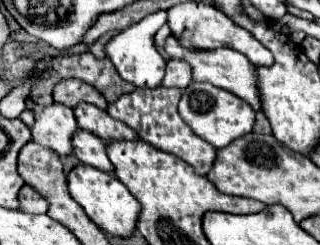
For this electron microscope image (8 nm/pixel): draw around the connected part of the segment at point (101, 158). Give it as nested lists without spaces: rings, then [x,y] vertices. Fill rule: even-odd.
[[[85,130],[75,132],[73,148],[75,148],[75,156],[83,164],[89,164],[89,166],[103,170],[103,172],[113,172],[113,164],[109,162],[105,142],[99,140],[97,136],[93,136],[91,132],[85,132]]]

